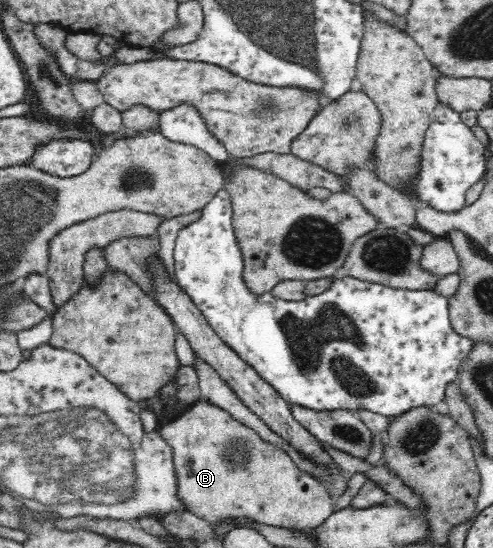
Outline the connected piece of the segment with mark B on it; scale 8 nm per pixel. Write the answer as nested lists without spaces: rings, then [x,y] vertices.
[[[200,401],[185,409],[159,433],[173,450],[177,474],[177,496],[185,508],[209,524],[227,519],[250,519],[255,523],[295,530],[315,529],[334,513],[334,500],[323,482],[303,472],[281,448],[263,440],[257,432],[241,423],[225,409]]]

